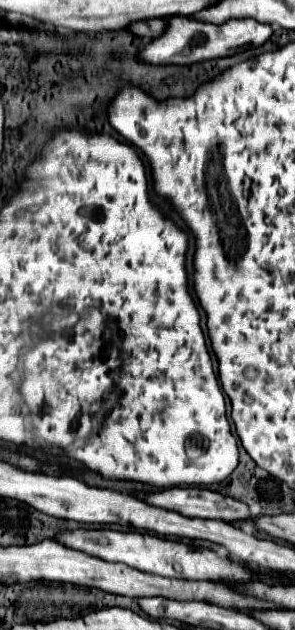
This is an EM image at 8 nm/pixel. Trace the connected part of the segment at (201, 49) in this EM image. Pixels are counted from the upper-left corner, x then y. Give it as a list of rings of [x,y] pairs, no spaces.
[[[177,17],[169,23],[167,31],[145,43],[141,49],[141,59],[153,65],[189,65],[189,63],[197,63],[197,61],[207,61],[207,59],[219,59],[219,57],[229,57],[239,53],[241,49],[249,47],[259,47],[263,45],[269,37],[271,37],[273,29],[271,25],[263,25],[255,19],[229,19],[221,25],[213,25],[207,21],[199,21],[199,19],[189,19],[189,17]]]

